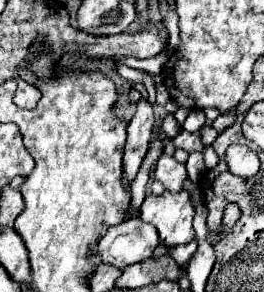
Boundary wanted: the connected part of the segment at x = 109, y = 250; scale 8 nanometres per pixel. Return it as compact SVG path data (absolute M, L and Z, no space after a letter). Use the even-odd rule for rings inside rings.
M126 219L122 225L110 227L100 239L98 255L104 263L124 269L150 259L158 243L158 231L150 223L144 223L142 219Z

